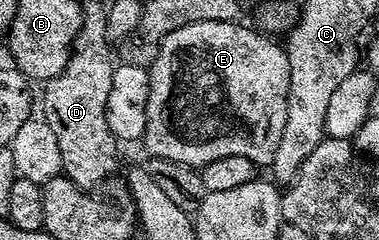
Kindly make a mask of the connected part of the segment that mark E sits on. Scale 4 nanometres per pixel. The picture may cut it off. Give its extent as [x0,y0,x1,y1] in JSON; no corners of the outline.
[141,20,290,170]

